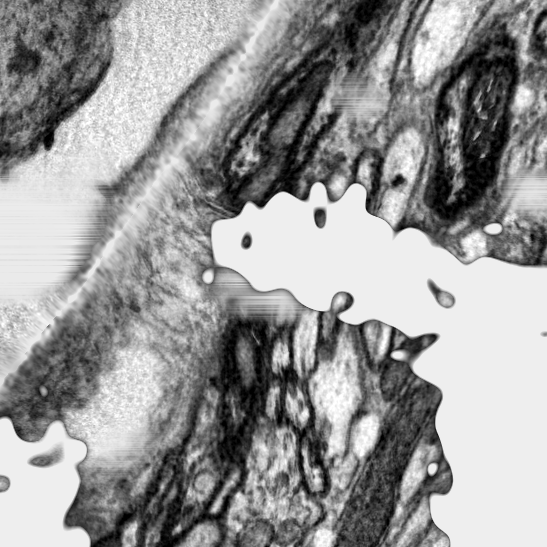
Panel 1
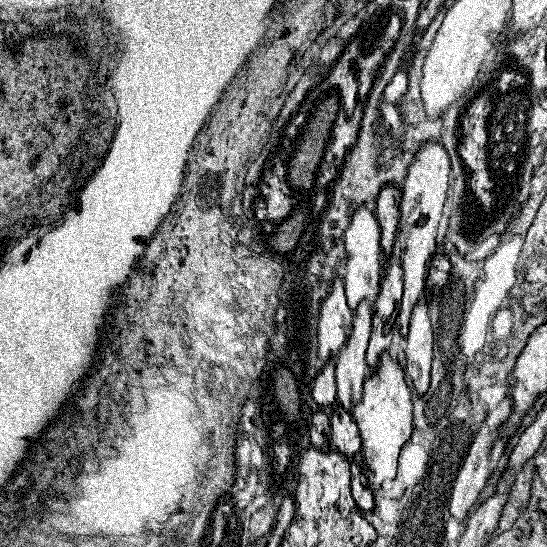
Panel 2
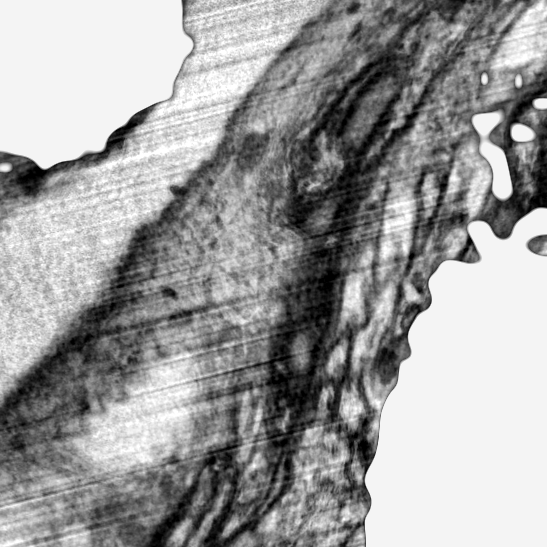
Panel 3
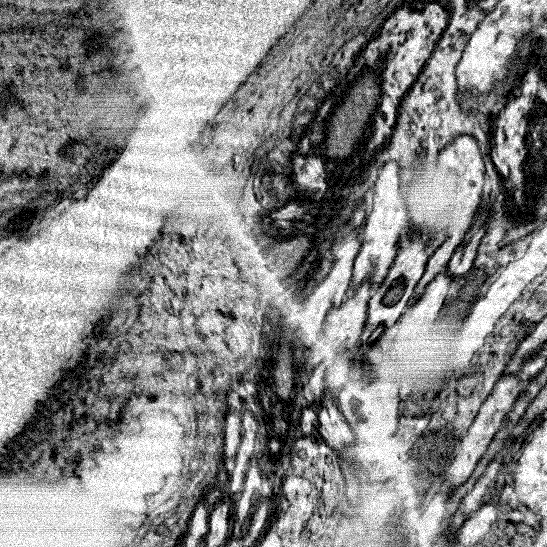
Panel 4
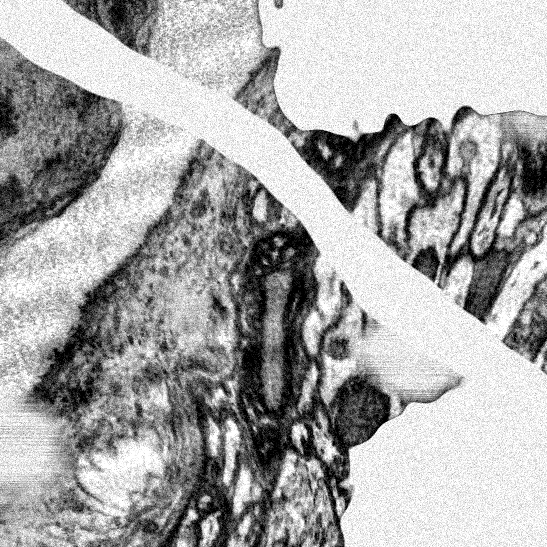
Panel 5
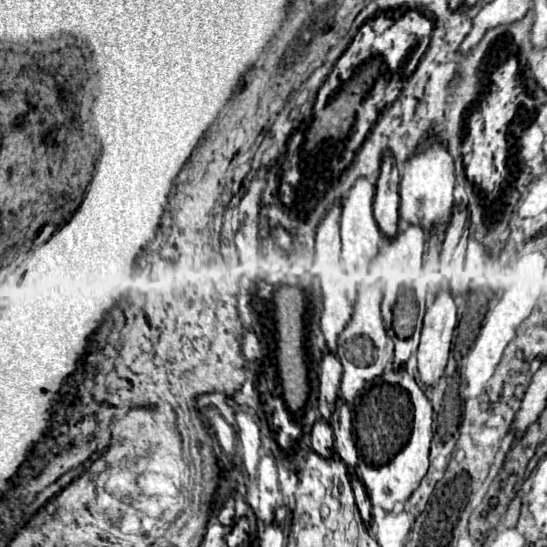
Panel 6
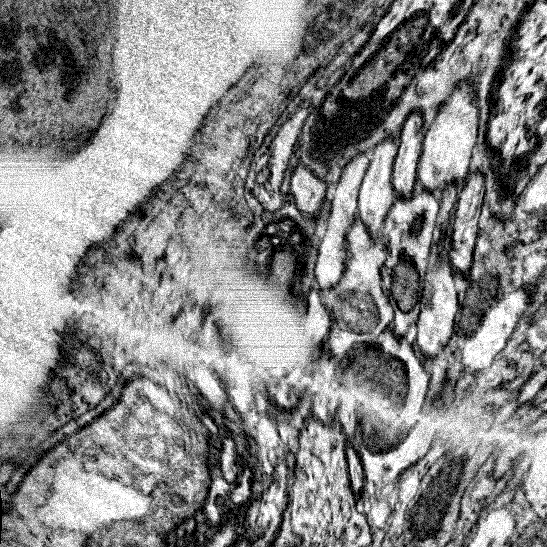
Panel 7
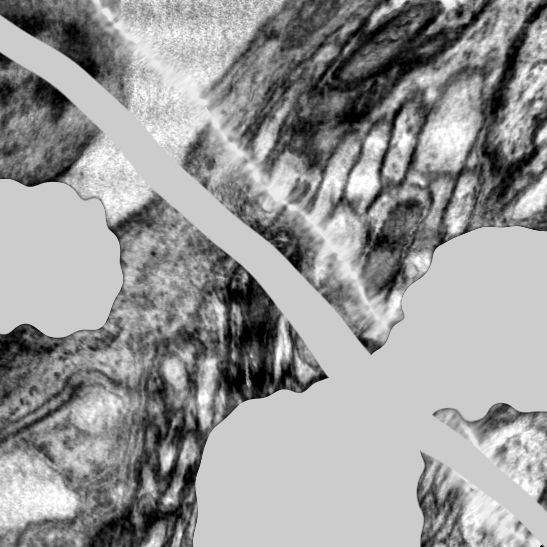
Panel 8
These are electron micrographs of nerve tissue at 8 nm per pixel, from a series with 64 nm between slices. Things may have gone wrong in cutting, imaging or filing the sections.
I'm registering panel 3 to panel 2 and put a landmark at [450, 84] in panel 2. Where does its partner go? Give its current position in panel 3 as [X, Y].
[507, 85]

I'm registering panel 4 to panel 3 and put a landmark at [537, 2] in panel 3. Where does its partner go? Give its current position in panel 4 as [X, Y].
[493, 10]

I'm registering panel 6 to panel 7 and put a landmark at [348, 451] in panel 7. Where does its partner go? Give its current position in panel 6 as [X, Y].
[351, 474]

